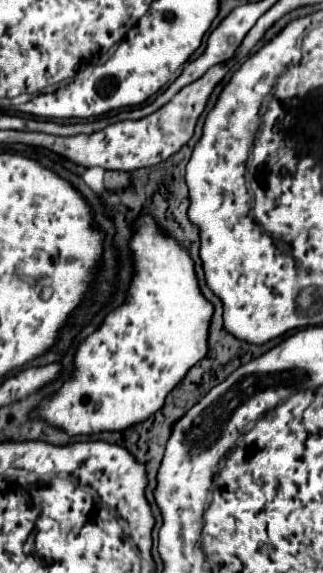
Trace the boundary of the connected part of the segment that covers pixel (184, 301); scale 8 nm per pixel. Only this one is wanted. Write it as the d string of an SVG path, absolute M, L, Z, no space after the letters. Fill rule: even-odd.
M151 217L137 219L135 237L131 241L135 255L135 277L129 287L129 299L125 305L111 311L101 329L89 335L77 349L75 371L71 379L51 397L41 403L35 415L43 417L55 427L65 429L69 435L91 435L99 431L121 431L133 423L145 421L157 409L163 407L167 393L185 377L189 367L207 355L207 331L213 315L213 305L201 295L193 271L193 261L179 241L165 237ZM169 305L173 311L173 331L169 321ZM141 315L141 331L135 331Z

